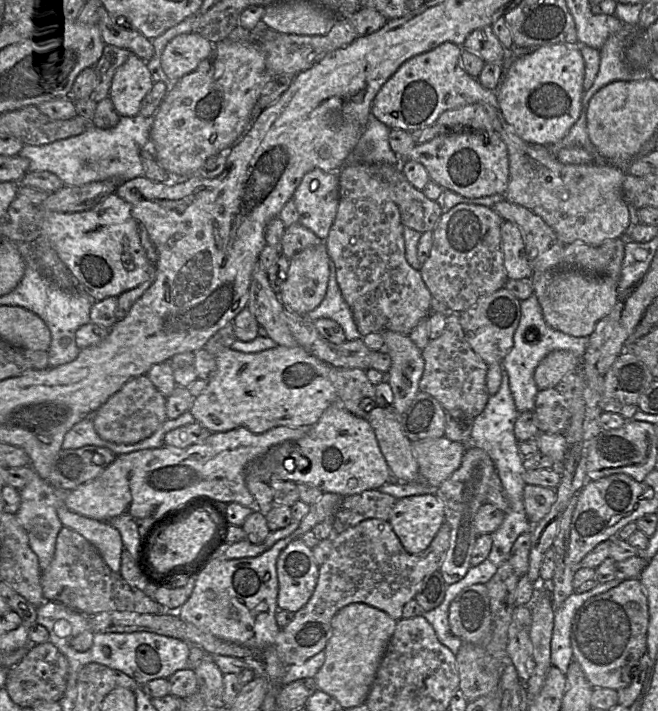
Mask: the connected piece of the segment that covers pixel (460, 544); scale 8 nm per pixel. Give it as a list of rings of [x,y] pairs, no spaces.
[[[468,447],[460,467],[435,491],[444,505],[445,523],[450,527],[450,546],[439,569],[445,582],[450,585],[460,581],[471,567],[471,556],[478,536],[475,517],[480,507],[487,502],[487,494],[493,473],[496,471],[493,460],[481,448]]]

